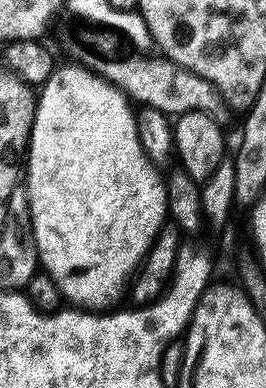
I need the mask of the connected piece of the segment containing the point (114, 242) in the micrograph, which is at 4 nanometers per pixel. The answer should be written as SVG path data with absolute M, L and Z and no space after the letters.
M72 62L72 64L65 65L64 68L56 67L47 79L47 83L42 85L35 105L35 121L29 129L31 153L28 156L26 153L25 156L25 187L27 197L31 202L31 229L35 235L35 245L39 251L39 263L42 271L49 273L57 282L57 286L63 291L64 297L75 303L72 305L83 310L107 310L114 305L111 303L118 298L119 290L122 286L124 289L129 277L138 269L143 257L147 255L151 245L155 243L159 229L163 227L169 216L166 183L163 178L160 179L157 176L159 174L155 166L143 152L135 125L136 113L133 108L131 112L131 107L133 107L132 101L120 92L114 84L91 71L90 68L84 68L78 63Z

